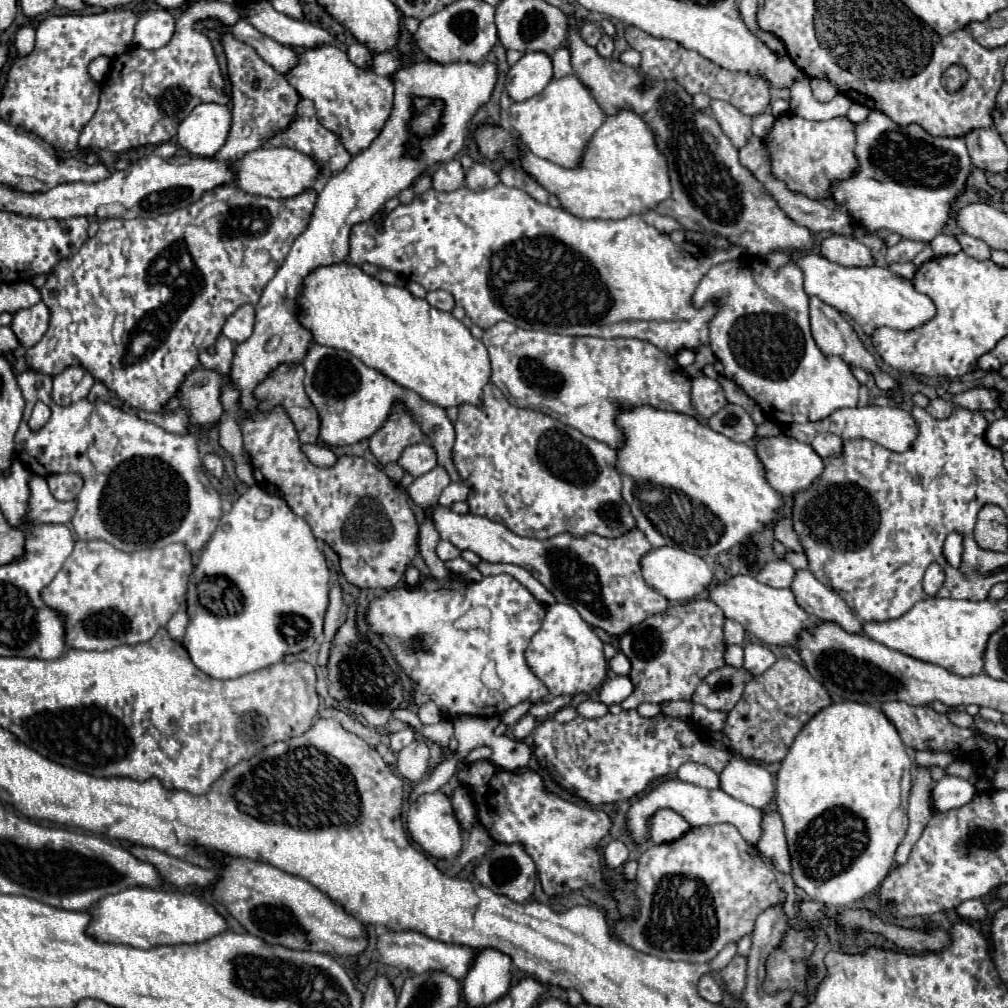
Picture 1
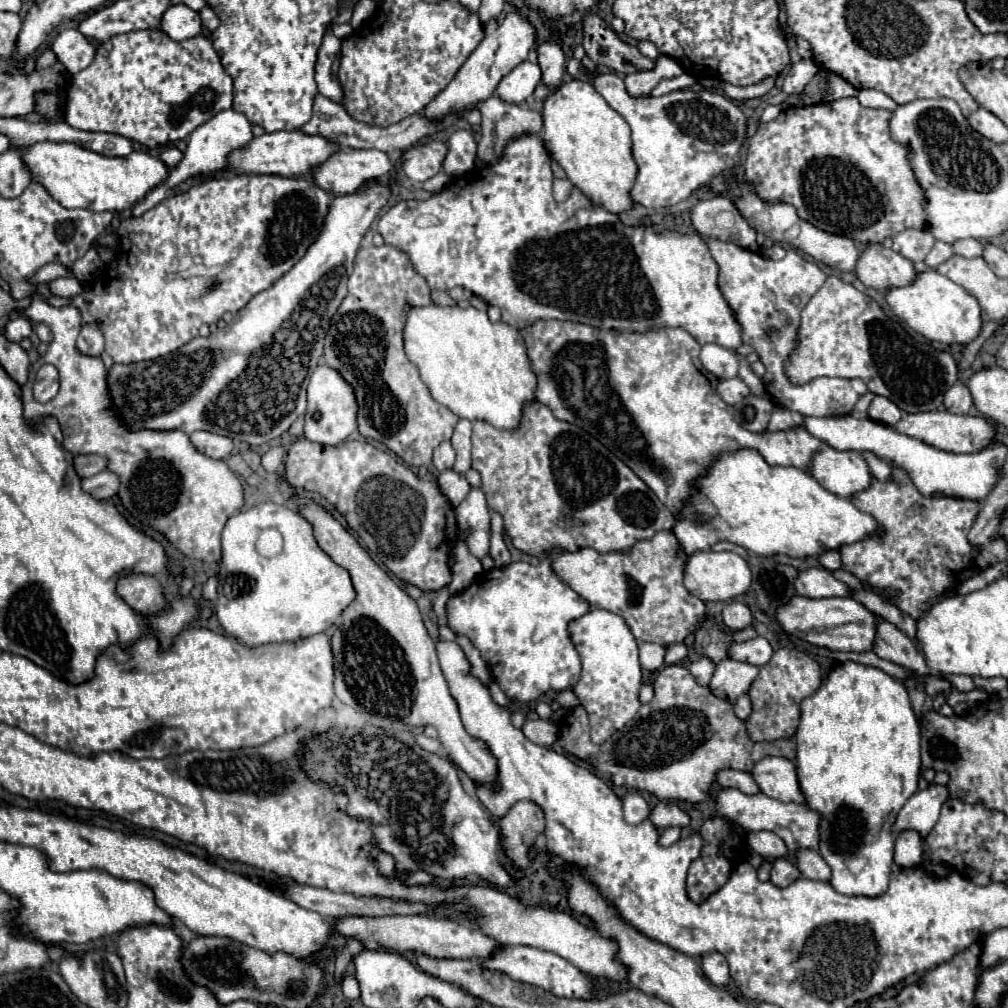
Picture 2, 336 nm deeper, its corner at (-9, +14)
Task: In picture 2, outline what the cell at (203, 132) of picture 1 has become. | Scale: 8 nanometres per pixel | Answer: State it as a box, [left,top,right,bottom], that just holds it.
[131,108,253,216]

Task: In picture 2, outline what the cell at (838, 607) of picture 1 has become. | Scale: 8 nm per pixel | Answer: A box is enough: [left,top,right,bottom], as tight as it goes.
[873,616,929,676]

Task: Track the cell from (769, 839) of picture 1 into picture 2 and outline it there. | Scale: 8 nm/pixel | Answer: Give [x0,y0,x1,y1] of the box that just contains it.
[795,848,831,880]

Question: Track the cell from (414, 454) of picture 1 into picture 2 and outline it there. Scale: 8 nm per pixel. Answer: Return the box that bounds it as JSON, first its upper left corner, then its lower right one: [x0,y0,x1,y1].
[433,442,455,472]

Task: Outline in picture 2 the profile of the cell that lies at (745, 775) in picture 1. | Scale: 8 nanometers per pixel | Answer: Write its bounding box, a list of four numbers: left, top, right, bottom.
[751,756,805,804]

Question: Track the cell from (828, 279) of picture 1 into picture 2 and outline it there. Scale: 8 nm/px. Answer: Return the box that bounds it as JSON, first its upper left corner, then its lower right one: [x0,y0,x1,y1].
[883,270,981,344]

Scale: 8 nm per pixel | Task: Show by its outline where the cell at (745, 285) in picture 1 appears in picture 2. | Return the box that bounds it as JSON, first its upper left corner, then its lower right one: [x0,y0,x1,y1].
[707,238,867,416]

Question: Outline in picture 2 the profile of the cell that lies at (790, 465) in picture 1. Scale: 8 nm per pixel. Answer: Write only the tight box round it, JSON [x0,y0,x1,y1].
[809,444,871,498]

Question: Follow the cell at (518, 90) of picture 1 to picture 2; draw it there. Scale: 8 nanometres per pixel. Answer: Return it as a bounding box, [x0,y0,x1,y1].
[497,60,541,104]

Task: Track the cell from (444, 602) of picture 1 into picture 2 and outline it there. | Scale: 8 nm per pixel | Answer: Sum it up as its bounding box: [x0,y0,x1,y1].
[445,558,589,704]

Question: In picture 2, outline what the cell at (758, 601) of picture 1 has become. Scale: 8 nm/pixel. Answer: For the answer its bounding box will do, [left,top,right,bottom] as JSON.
[775,596,875,652]

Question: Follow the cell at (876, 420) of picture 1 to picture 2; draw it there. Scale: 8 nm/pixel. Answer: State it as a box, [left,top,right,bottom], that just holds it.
[893,410,995,454]

